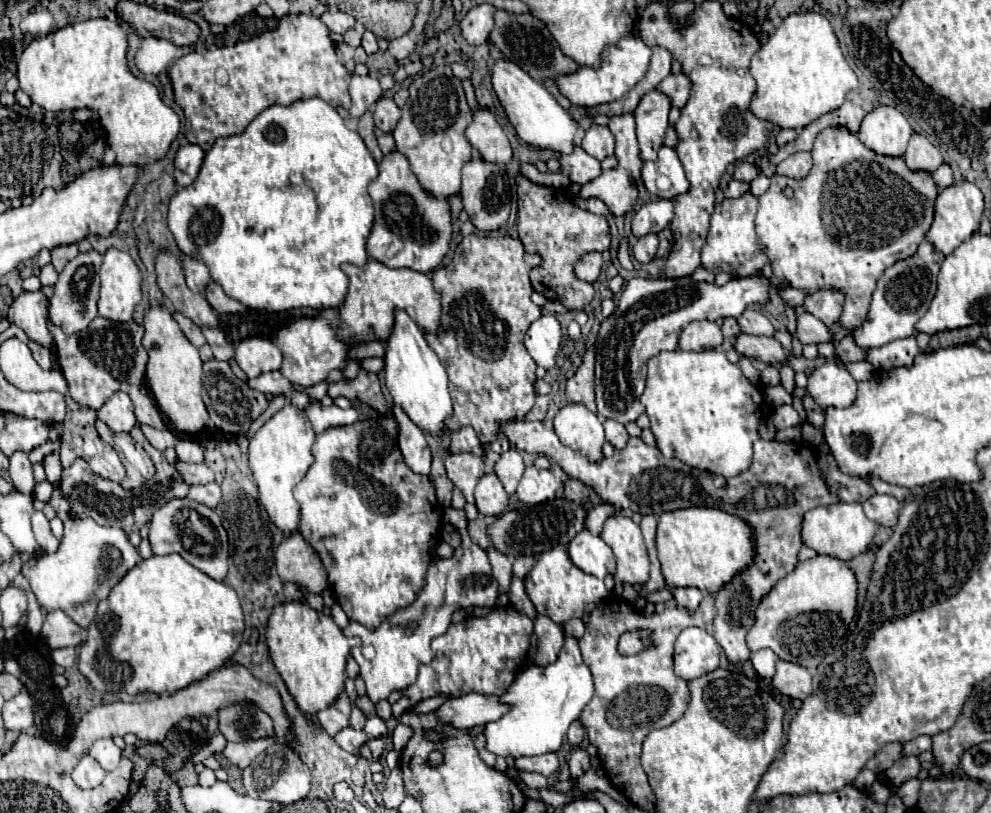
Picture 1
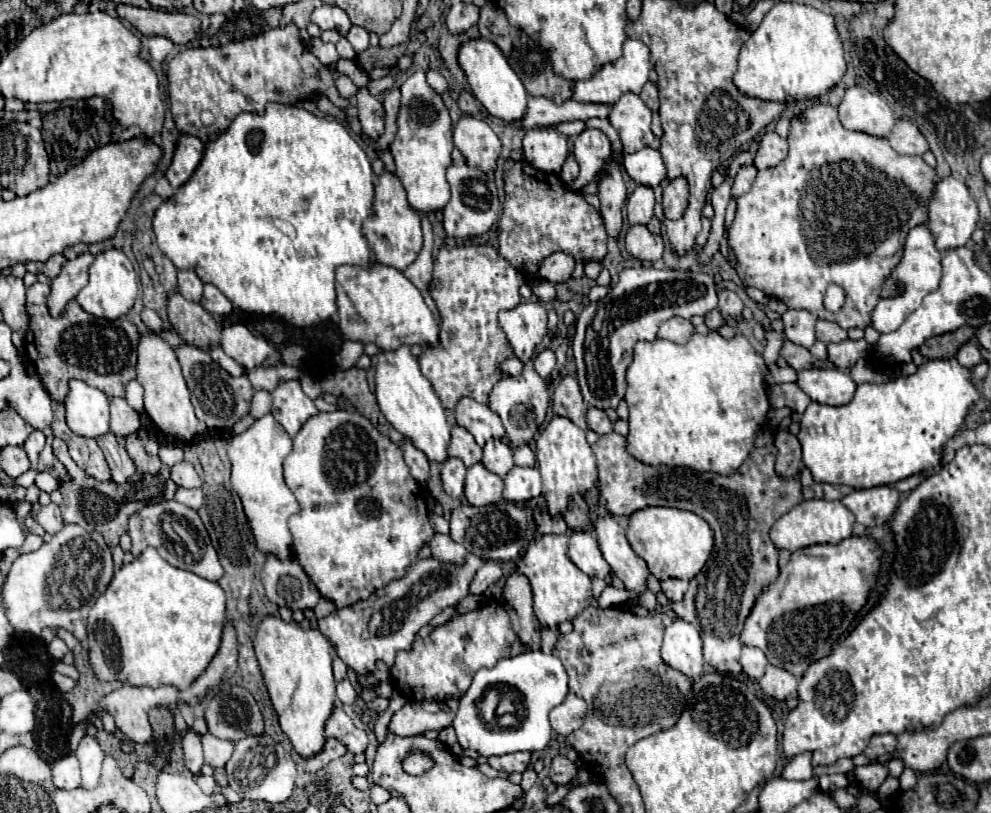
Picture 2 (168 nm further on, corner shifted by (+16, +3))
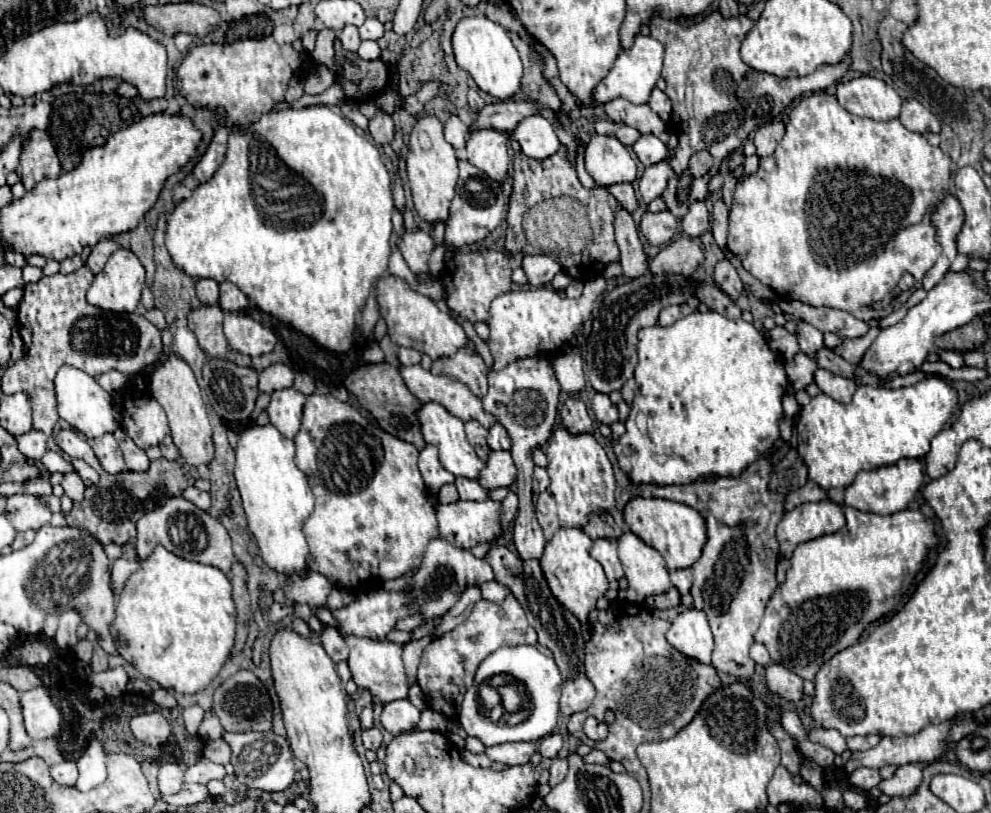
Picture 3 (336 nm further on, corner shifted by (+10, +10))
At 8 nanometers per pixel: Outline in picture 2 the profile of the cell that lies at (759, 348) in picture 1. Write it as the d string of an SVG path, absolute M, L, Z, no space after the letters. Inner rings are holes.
M784 342L782 350L780 350L780 356L794 368L794 370L806 370L806 368L816 368L818 366L818 360L802 346L796 346L792 342Z

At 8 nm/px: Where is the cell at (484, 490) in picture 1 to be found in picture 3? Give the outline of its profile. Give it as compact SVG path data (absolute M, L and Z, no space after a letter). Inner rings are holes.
M492 451L488 455L486 467L482 469L482 475L478 477L478 483L486 489L498 489L498 487L510 487L516 479L516 467L512 463L512 457L508 451Z

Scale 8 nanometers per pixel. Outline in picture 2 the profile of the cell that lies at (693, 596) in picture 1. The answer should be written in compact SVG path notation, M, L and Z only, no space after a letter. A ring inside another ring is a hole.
M670 578L662 582L662 592L666 594L666 598L670 598L672 602L682 600L682 596L688 590L688 580L680 580L680 578Z

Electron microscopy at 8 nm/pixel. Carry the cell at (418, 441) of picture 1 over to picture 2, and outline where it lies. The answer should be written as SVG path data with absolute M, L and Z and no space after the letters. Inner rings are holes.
M408 438L404 442L402 450L404 450L404 460L406 460L408 468L410 468L410 474L416 478L416 482L426 484L428 478L430 478L430 462L428 462L426 454L422 450L416 450L412 446L412 442L408 442Z

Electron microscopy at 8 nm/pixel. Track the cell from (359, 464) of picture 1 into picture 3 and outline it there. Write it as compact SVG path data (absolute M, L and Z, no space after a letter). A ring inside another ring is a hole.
M308 395L302 427L294 437L294 443L296 467L304 471L316 497L316 509L302 525L310 549L306 557L308 569L324 575L332 585L358 595L380 589L384 581L396 579L422 563L426 545L438 537L438 521L416 465L418 449L412 443L382 431L350 403L342 403L332 395Z

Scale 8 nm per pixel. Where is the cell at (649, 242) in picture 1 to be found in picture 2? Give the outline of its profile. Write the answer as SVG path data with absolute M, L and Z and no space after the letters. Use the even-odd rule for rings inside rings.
M630 226L626 232L626 250L638 260L656 262L664 252L664 238L652 234L646 226Z

